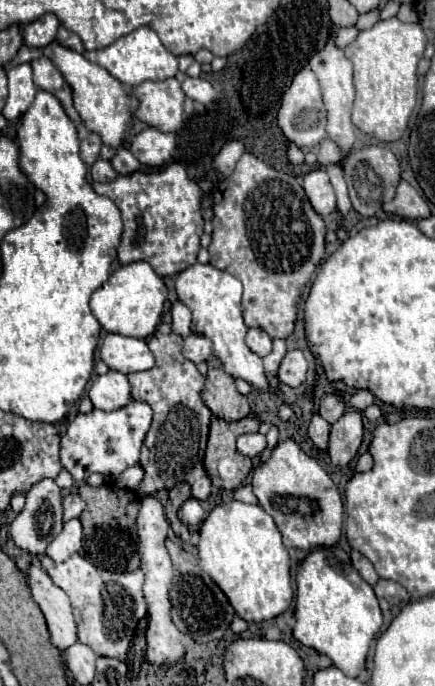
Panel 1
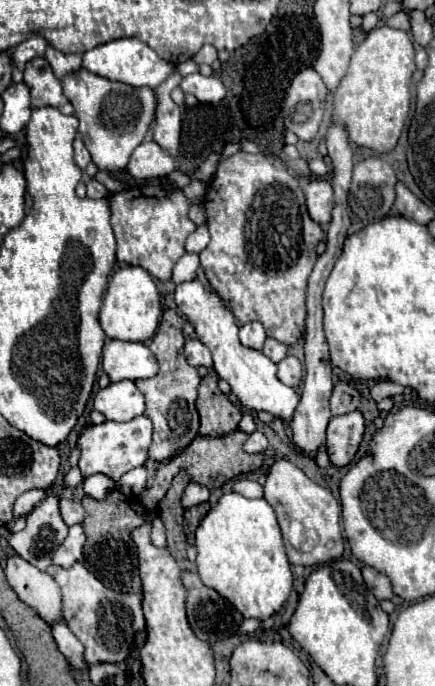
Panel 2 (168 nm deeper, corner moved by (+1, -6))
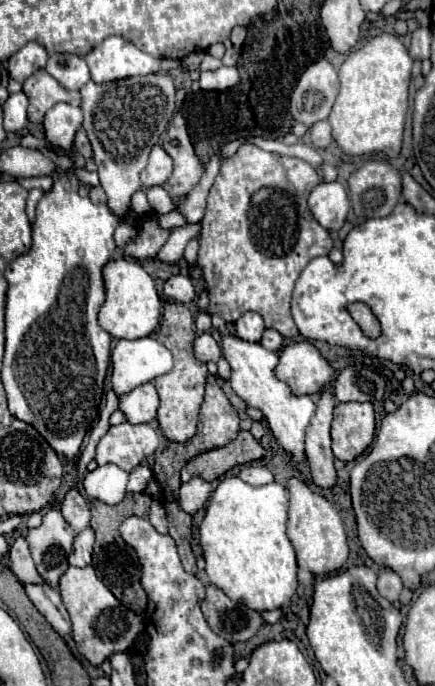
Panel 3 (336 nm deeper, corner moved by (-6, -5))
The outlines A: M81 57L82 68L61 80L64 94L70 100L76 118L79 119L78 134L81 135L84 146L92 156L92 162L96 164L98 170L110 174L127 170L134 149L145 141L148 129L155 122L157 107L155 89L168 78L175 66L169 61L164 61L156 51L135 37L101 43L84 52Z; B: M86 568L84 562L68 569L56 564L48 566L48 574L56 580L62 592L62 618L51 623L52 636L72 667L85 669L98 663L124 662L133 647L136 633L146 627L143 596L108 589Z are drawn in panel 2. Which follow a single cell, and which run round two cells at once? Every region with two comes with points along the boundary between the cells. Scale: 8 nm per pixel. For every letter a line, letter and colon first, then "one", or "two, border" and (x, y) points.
A: two, border (82, 68), (112, 80), (126, 82), (131, 86), (145, 85), (150, 86), (154, 90)
B: two, border (62, 617), (67, 627), (81, 643), (83, 659), (89, 665)

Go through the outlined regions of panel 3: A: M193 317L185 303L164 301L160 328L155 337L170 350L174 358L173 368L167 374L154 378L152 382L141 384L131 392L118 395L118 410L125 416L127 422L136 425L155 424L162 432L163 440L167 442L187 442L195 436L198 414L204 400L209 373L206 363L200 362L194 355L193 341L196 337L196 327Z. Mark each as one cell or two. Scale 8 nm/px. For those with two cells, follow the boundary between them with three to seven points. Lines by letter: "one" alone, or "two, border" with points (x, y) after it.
A: two, border (152, 382), (159, 399), (155, 423)

